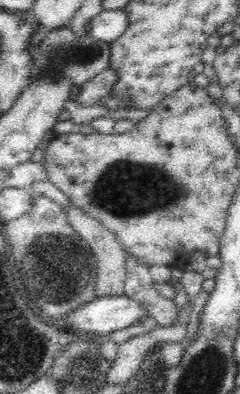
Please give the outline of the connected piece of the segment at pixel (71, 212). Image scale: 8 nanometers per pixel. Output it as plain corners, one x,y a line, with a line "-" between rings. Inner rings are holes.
72,204
63,209
72,229
84,239
85,243
90,245
90,249
95,255
97,269
95,296
125,295
126,262
124,262
124,250
116,240
116,237
108,229
105,229
104,225
100,224
100,221
96,221
96,219
89,216
80,207

